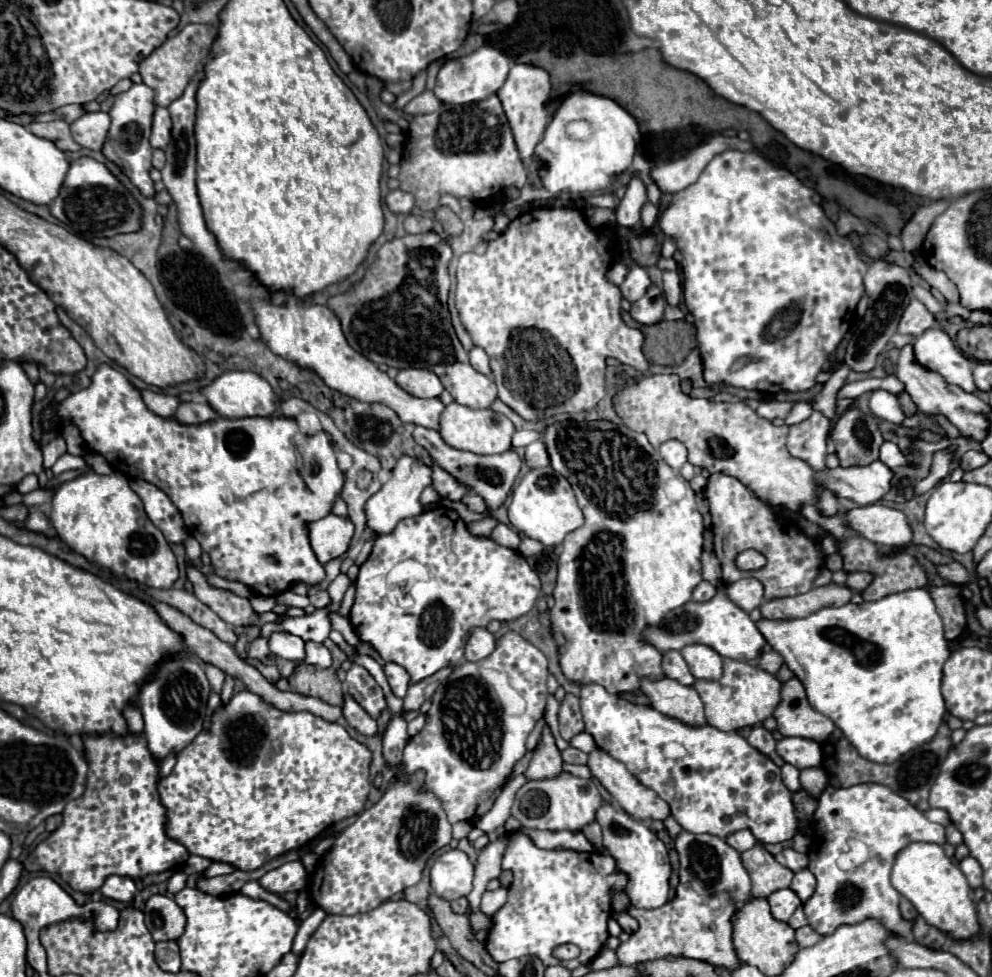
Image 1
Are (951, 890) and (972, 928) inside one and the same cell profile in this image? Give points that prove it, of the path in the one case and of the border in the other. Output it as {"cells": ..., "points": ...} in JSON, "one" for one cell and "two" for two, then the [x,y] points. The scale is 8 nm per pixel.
{"cells":"one","points":[[957,909]]}

